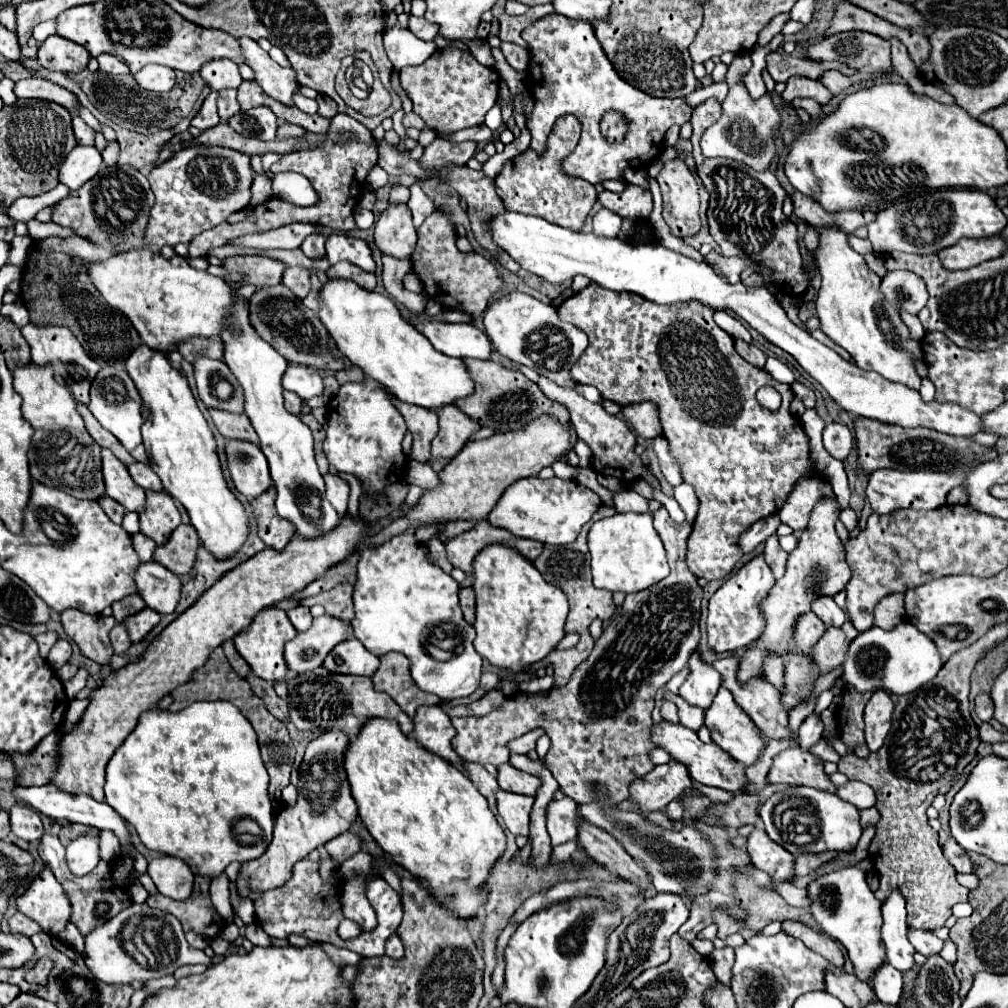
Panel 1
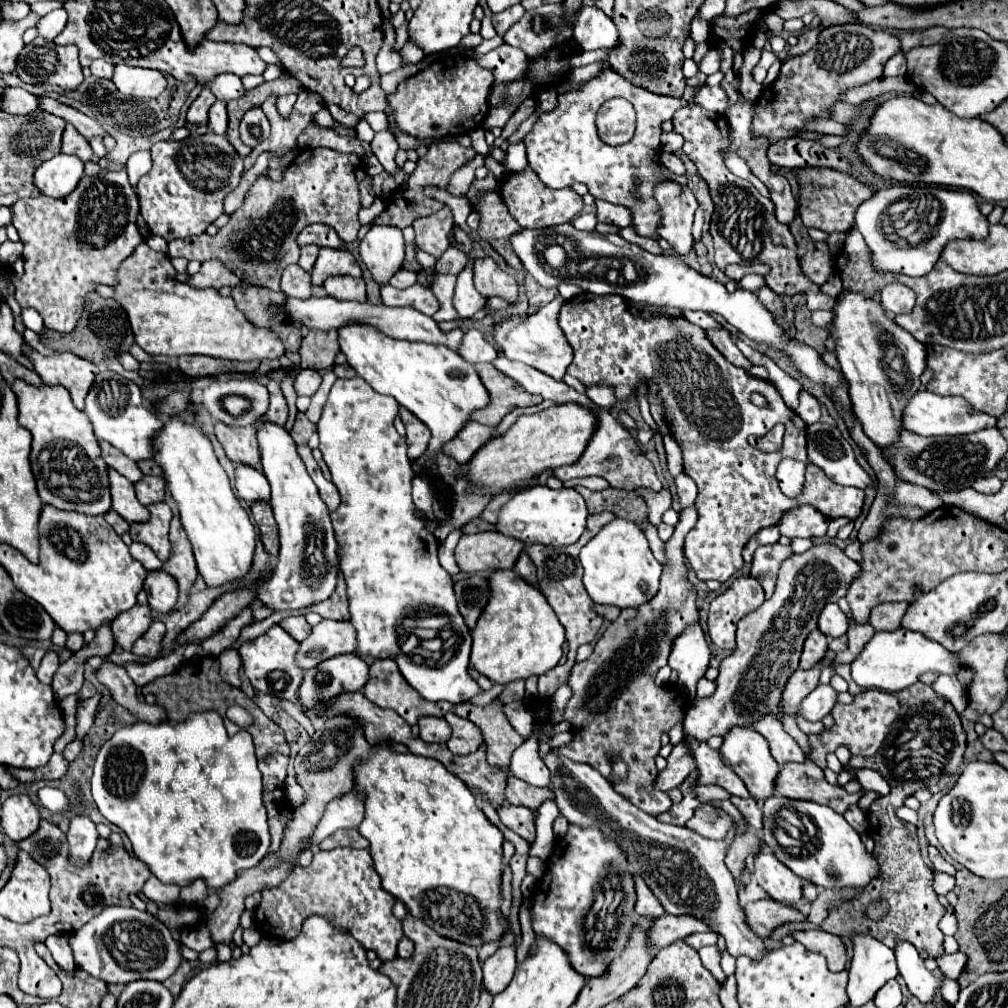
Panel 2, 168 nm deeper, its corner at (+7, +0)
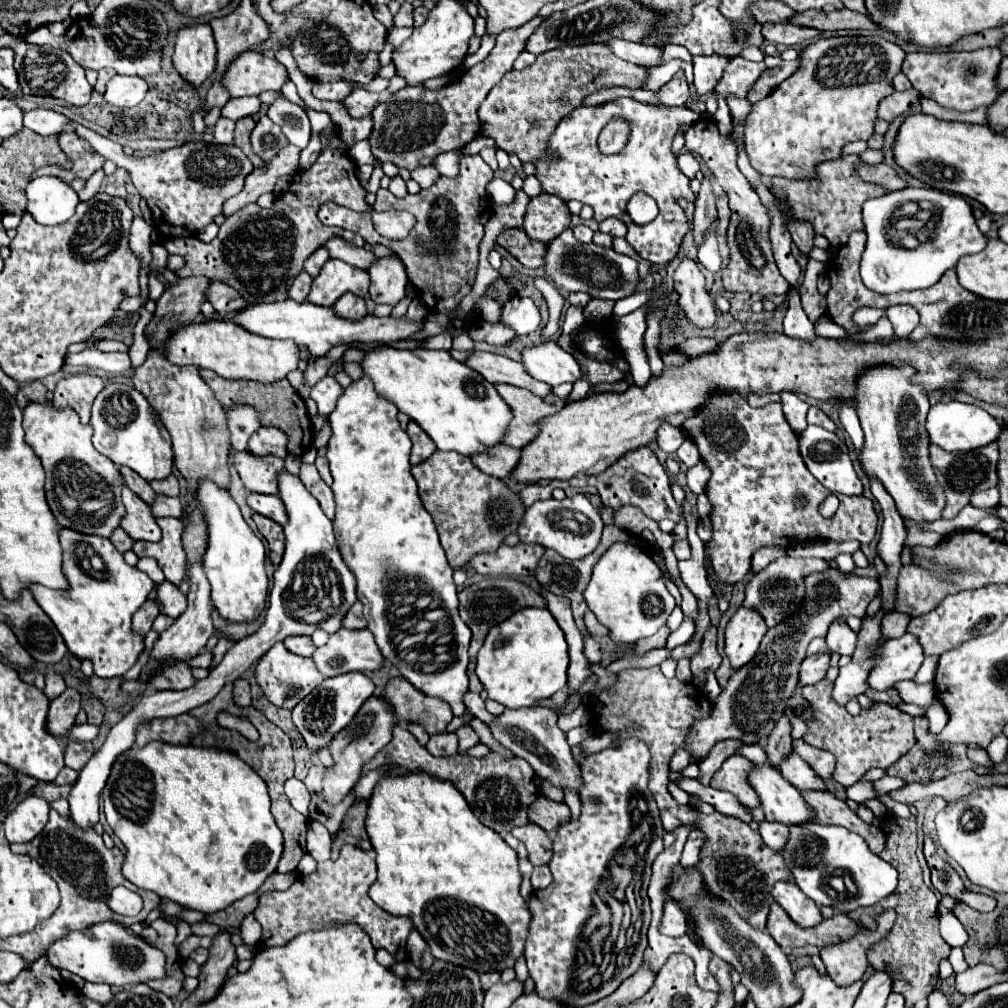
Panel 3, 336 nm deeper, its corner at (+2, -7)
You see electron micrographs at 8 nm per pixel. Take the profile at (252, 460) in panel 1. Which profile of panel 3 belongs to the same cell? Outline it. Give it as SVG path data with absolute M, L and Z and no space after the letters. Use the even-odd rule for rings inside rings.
M249 494L247 496L247 504L255 512L259 512L259 514L263 514L267 518L273 518L281 526L287 522L287 514L285 514L285 508L283 508L283 502L281 502L279 496L271 496L271 494L265 494L265 496L263 494Z

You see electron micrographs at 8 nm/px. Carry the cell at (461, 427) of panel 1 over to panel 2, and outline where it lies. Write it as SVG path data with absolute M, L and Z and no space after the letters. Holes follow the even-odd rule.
M470 421L456 435L456 439L452 439L450 443L446 443L446 447L442 447L442 451L446 451L446 455L456 459L458 463L466 465L476 455L476 451L482 449L494 437L496 437L496 431L492 427L486 427L486 425L480 425L476 421Z

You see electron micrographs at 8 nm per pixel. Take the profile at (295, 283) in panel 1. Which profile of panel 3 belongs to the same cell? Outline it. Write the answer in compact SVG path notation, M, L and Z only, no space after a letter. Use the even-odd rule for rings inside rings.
M303 270L303 272L295 278L293 286L289 288L289 298L293 298L295 302L305 302L305 300L307 300L307 294L309 294L309 290L311 290L311 282L313 282L313 278Z

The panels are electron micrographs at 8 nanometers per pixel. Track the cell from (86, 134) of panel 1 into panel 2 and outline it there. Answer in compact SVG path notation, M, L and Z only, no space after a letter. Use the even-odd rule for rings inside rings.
M66 125L64 135L62 135L62 153L76 155L84 163L92 159L90 143L86 139L82 139L82 135L78 135L78 131L74 131L74 127L70 127L70 125Z

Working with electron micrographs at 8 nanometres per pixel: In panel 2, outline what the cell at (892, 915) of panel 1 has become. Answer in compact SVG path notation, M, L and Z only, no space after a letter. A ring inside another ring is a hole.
M898 943L894 949L896 961L898 961L898 973L904 979L908 991L918 997L924 1005L934 1003L938 989L940 989L940 979L936 979L926 967L922 957L910 943Z

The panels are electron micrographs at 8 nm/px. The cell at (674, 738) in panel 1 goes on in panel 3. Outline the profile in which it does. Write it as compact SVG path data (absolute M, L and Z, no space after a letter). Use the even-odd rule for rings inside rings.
M735 754L735 758L727 758L727 762L723 762L723 766L713 776L711 786L723 792L731 792L743 806L755 808L759 806L759 798L747 782L749 770L751 770L751 762Z

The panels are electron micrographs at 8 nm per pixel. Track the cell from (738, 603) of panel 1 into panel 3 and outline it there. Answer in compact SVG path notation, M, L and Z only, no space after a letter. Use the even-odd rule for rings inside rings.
M747 606L737 608L725 628L725 654L733 668L747 664L755 656L765 632L767 624L759 612Z

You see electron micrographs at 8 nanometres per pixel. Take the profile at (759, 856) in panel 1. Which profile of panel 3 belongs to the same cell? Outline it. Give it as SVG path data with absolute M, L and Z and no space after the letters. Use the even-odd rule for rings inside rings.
M777 882L771 890L775 902L791 916L791 920L803 928L811 928L823 920L819 906L807 898L797 884L793 882Z

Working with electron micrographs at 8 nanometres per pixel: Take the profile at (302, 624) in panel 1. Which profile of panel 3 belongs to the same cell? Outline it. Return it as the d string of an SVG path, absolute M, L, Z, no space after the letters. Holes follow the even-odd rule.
M311 636L285 638L285 646L287 646L287 650L291 650L293 654L299 654L299 656L311 656L315 652L315 644L313 644Z

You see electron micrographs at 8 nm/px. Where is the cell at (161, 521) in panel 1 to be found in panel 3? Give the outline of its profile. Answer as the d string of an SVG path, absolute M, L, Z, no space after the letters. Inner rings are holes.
M157 518L157 524L163 532L163 538L159 542L137 540L133 544L133 552L139 558L143 558L143 556L155 558L159 562L165 578L169 582L173 582L175 586L179 586L185 576L185 552L181 546L183 522L181 522L181 518Z

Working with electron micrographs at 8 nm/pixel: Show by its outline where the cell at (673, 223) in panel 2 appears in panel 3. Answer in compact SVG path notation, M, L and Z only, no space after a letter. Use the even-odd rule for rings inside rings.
M683 256L679 268L675 270L675 290L681 296L677 306L685 310L693 324L701 328L715 324L715 306L705 290L705 278L697 262L689 256Z

